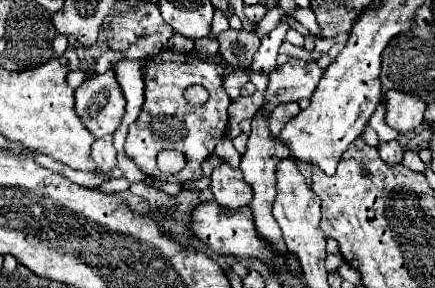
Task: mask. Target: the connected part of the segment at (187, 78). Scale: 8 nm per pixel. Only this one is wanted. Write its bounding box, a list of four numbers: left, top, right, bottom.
[125,49,231,183]

